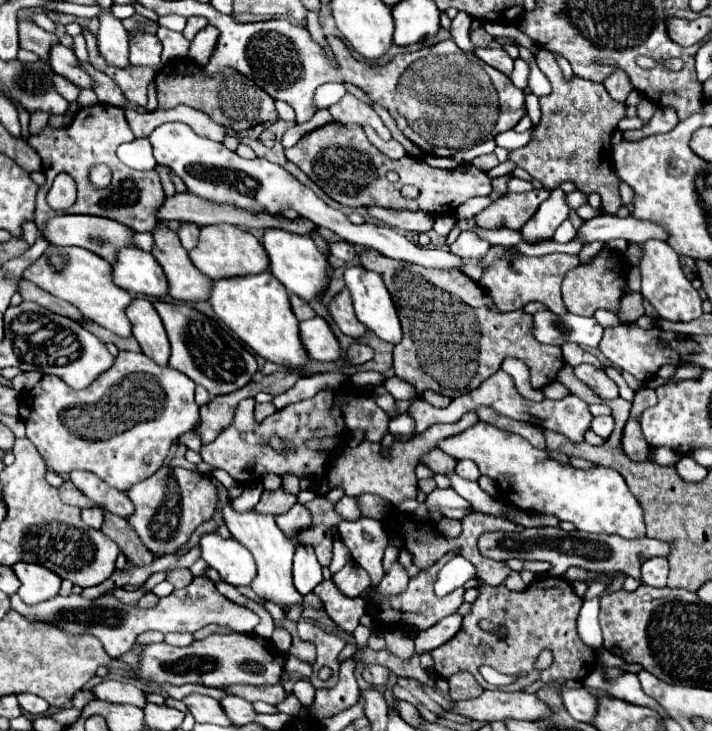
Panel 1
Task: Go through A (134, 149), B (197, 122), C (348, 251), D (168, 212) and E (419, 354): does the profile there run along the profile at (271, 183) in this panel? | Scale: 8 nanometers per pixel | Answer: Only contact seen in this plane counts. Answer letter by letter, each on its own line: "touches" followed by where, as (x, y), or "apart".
A: touches (152, 150)
B: touches (194, 131)
C: touches (346, 241)
D: touches (232, 203)
E: touches (412, 262)

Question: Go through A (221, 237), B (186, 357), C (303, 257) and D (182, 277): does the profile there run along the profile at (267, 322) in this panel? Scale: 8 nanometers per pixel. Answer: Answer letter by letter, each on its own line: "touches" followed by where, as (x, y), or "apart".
A: touches (239, 275)
B: touches (224, 326)
C: touches (279, 281)
D: touches (210, 290)

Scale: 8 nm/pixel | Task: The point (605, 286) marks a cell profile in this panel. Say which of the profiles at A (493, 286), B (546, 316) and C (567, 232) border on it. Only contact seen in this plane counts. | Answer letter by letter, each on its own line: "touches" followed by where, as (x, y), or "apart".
A: touches (561, 284)
B: touches (579, 314)
C: apart

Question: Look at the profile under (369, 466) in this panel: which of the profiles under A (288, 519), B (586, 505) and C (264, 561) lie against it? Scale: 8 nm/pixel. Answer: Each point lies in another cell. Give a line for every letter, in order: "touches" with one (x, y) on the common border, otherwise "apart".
A: apart
B: touches (455, 434)
C: apart

